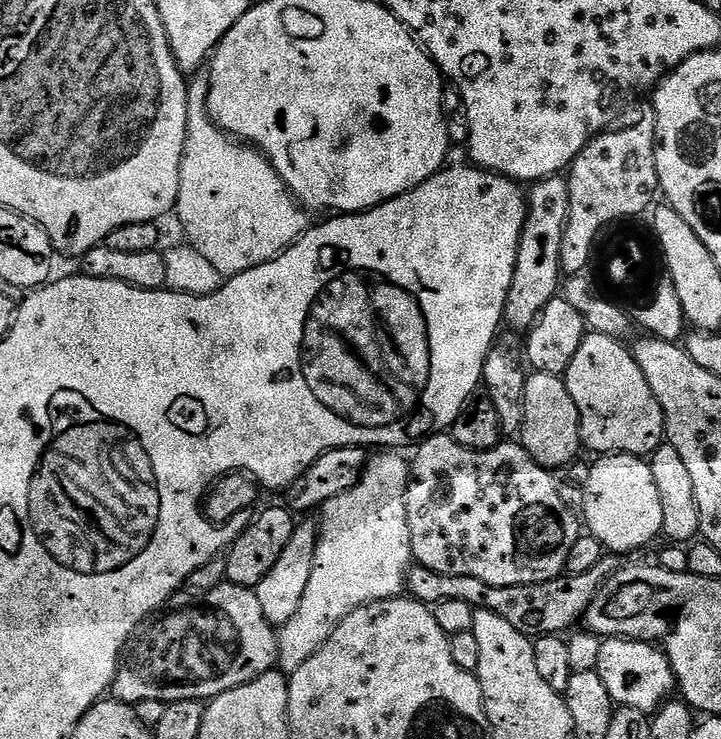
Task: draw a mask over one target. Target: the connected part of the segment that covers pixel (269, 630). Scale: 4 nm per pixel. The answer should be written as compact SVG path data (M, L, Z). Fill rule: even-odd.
M225 582L205 592L181 590L132 633L118 661L110 692L115 699L133 706L147 700L157 700L167 705L179 700L208 702L221 692L234 690L273 671L278 664L277 639L277 629L266 622L253 589Z

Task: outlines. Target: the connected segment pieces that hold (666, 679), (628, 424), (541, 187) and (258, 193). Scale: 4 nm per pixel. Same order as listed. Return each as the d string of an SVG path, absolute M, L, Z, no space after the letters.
M608 638L602 643L602 654L598 654L598 666L606 690L610 690L613 701L621 708L633 708L645 714L657 711L673 695L677 687L672 675L672 664L655 644L644 644L640 640Z
M589 331L562 379L578 406L580 443L595 454L651 457L665 443L664 415L646 374L619 339Z
M560 174L550 176L547 180L535 181L527 189L526 199L528 217L524 219L524 229L520 235L514 278L508 291L503 319L507 327L509 324L520 334L527 333L544 307L551 300L557 299L562 288L560 251L562 250L562 234L568 227L568 181Z
M204 70L197 71L195 75L188 80L188 105L186 106L186 142L184 143L184 153L182 154L182 166L180 167L180 181L178 182L178 198L176 199L176 207L174 216L180 219L180 224L184 227L184 232L188 235L187 243L194 250L198 250L198 254L202 254L202 258L206 258L214 265L214 270L220 272L221 277L231 278L242 274L246 270L254 270L254 266L262 266L266 262L270 262L275 256L279 256L281 252L288 249L291 244L296 243L299 236L303 236L310 227L308 221L309 213L298 203L295 196L288 191L288 187L282 182L282 178L274 170L274 166L264 156L263 152L255 146L249 146L247 143L241 142L228 135L227 132L220 131L216 124L210 118L208 113L208 72Z

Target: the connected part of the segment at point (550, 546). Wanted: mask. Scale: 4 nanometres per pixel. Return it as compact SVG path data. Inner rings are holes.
M437 434L427 437L416 450L416 457L411 457L410 460L408 489L406 490L406 518L410 526L412 559L416 564L426 566L426 570L434 570L438 574L454 574L462 578L478 578L478 582L486 582L490 586L541 584L542 582L555 580L557 576L564 572L566 554L570 554L570 546L574 546L577 536L581 535L582 524L578 519L577 513L568 508L566 502L562 502L558 480L552 477L555 475L549 469L543 468L526 451L523 443L501 442L486 450L474 450L473 448L462 446L450 434Z

